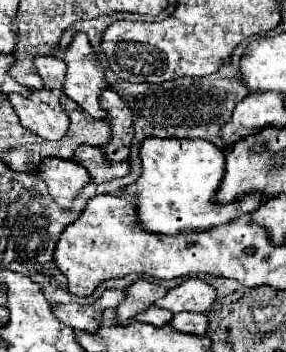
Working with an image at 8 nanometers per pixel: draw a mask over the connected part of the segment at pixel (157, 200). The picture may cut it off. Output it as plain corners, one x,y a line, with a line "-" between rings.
148,138
140,146
142,176
138,178
138,222
142,228
160,234
206,232
220,224
232,222
262,206
266,196
260,192
244,194
230,204
218,202
218,188
226,174
226,152
206,140

